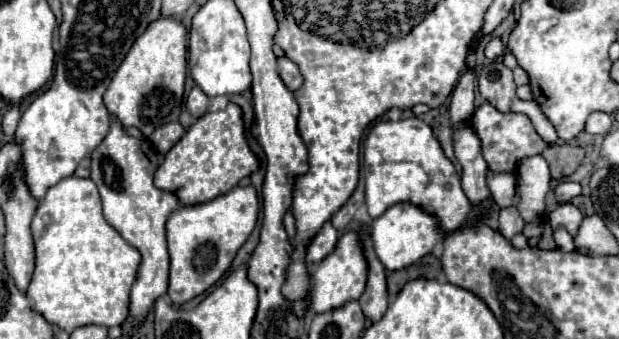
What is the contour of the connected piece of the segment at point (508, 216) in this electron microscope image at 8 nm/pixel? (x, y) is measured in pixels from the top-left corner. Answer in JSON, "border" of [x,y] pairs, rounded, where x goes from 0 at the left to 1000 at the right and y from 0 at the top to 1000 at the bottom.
{"border":[[[824,608],[824,614],[811,614],[808,619],[808,684],[814,690],[814,702],[827,708],[834,690],[840,690],[847,678],[847,649],[840,637],[840,625]]]}

